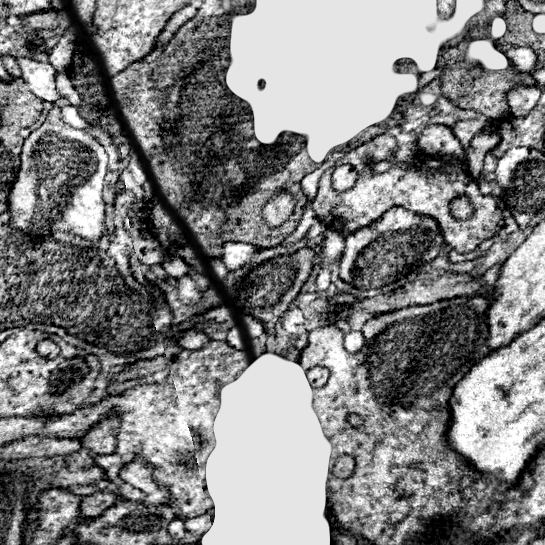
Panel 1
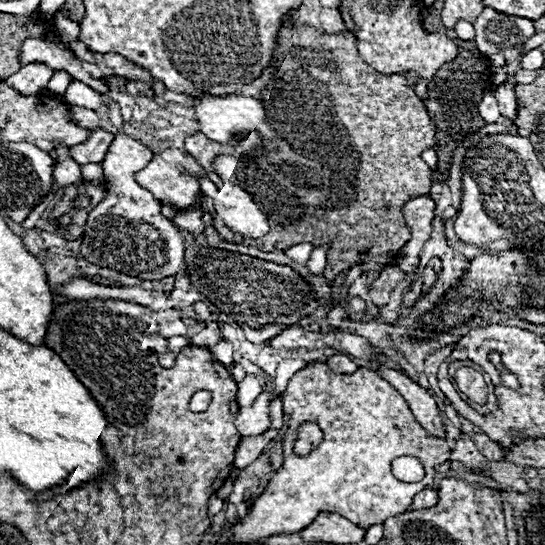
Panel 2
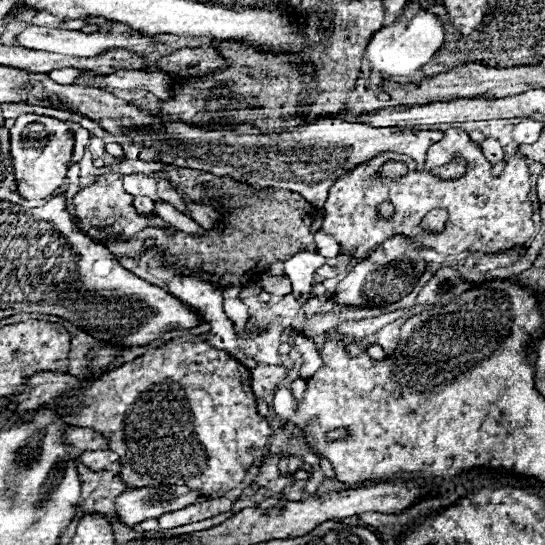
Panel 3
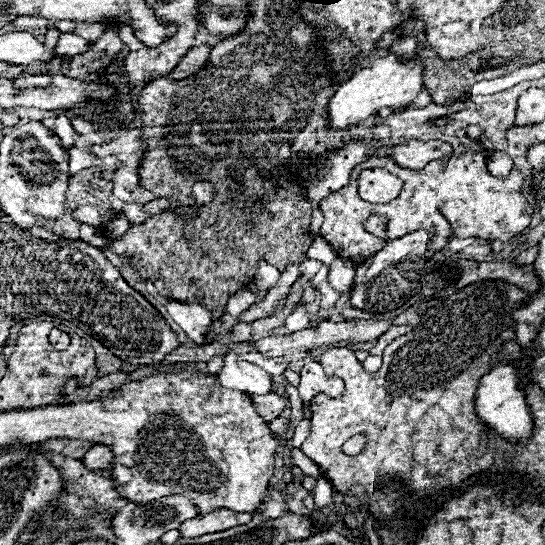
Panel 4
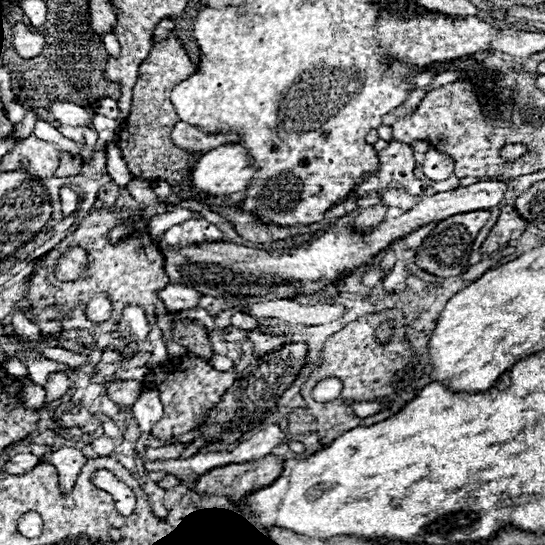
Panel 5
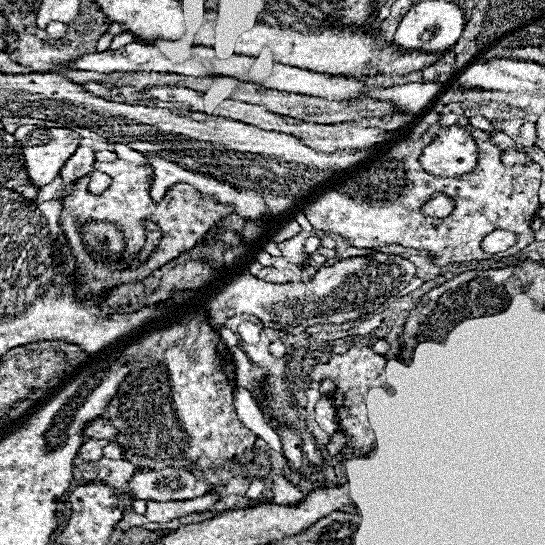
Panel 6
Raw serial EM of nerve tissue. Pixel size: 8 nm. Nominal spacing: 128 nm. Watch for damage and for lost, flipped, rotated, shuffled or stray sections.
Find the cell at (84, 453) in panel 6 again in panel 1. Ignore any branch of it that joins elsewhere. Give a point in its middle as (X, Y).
(100, 439)

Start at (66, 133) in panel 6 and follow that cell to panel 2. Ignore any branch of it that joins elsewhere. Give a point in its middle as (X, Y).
(506, 191)

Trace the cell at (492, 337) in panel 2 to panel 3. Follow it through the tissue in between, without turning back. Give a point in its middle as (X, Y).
(21, 351)

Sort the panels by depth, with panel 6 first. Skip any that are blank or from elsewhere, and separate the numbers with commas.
6, 3, 4, 1, 2, 5

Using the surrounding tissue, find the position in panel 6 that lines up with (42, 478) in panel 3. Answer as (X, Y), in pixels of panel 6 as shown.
(32, 458)

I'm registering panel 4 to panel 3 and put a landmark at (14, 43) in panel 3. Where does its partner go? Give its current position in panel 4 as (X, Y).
(7, 56)

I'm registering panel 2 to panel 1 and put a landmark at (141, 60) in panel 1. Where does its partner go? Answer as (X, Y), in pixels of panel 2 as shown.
(375, 78)

